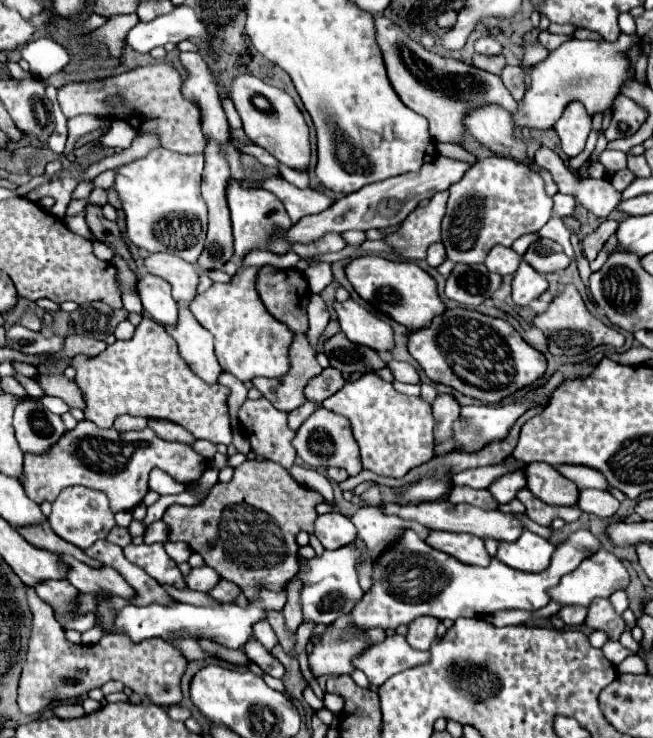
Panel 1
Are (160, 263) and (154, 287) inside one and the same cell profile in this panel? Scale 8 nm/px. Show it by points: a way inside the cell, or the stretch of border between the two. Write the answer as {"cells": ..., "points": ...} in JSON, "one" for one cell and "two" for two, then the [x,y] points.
{"cells":"two","points":[[147,273],[160,277],[162,280],[167,280],[171,286],[172,298],[180,304]]}

